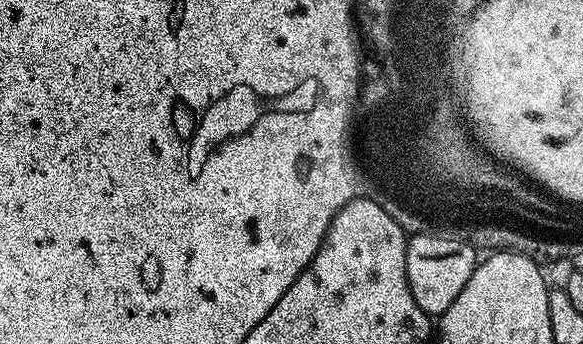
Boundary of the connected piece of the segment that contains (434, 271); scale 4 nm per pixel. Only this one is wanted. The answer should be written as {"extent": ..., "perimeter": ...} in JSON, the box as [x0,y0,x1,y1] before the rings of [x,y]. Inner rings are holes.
{"extent":[406,234,478,316],"perimeter":[[[413,234],[408,238],[406,248],[406,280],[410,284],[410,292],[429,316],[439,316],[458,300],[458,292],[466,288],[466,280],[476,271],[478,257],[477,247],[471,242],[463,242],[441,234]]]}

